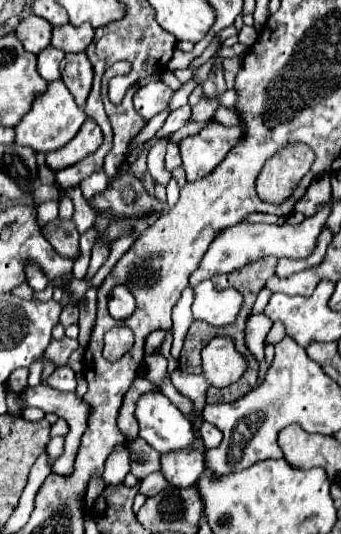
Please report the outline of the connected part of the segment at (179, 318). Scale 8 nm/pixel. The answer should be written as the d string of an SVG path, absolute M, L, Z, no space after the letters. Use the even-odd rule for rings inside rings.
M188 285L188 287L182 291L182 297L178 299L176 307L172 310L173 342L170 355L172 355L174 359L179 358L180 349L182 349L184 344L184 337L186 337L186 331L188 331L188 325L194 321L192 311L190 311L192 301L194 301L194 289Z

